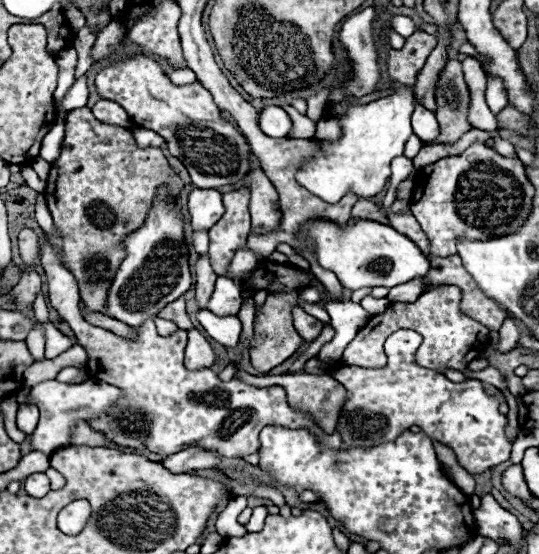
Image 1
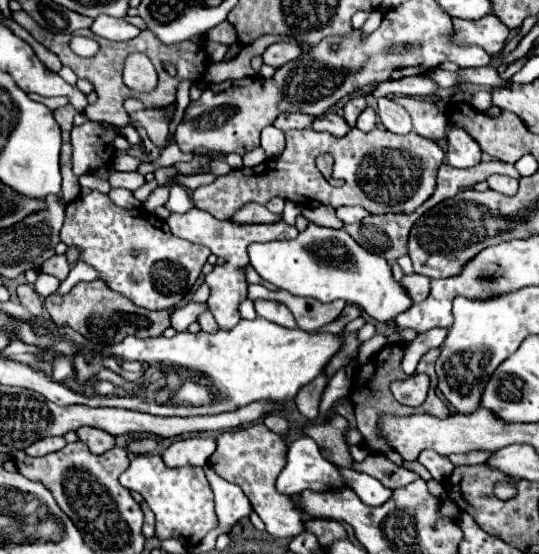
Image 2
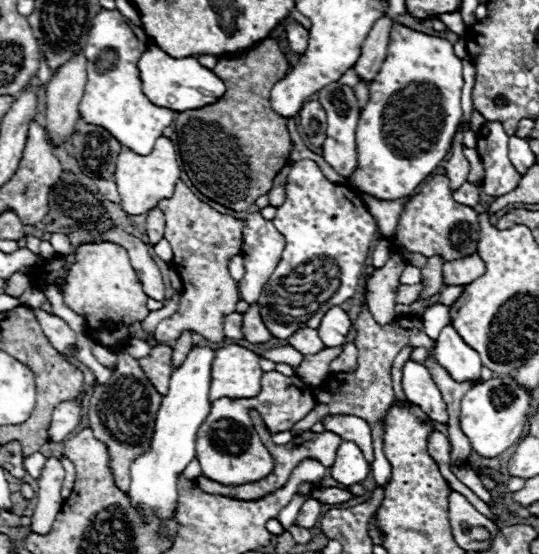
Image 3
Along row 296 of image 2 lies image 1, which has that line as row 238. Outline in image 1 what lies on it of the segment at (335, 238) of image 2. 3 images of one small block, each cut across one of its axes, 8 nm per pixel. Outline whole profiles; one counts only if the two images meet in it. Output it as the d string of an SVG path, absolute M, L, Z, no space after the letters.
M312 220L300 232L306 240L314 240L316 258L322 268L332 270L344 288L358 290L358 288L374 288L386 286L394 288L398 284L406 284L414 278L420 278L424 288L428 286L428 258L422 250L408 238L396 232L388 224L380 224L374 220L356 220L348 222L344 228L338 228L332 222Z

